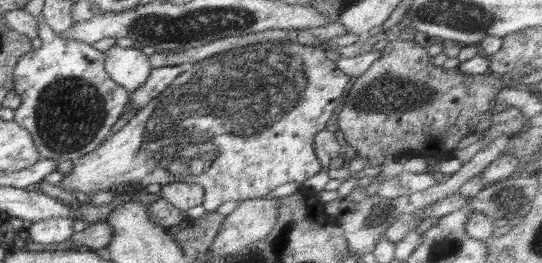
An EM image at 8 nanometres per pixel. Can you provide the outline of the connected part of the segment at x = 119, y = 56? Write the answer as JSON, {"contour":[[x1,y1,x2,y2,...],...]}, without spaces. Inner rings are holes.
{"contour":[[114,45,104,53,107,73,130,94,147,82,152,67,142,49]]}

